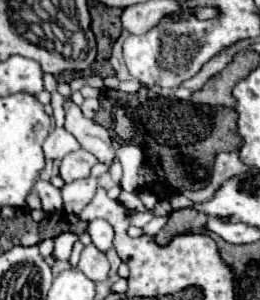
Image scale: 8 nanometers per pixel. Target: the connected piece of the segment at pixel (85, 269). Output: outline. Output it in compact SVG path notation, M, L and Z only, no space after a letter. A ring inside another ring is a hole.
M93 244L85 246L85 250L81 252L81 260L79 260L77 268L93 282L103 282L109 274L109 262L107 262L105 254L99 252Z

